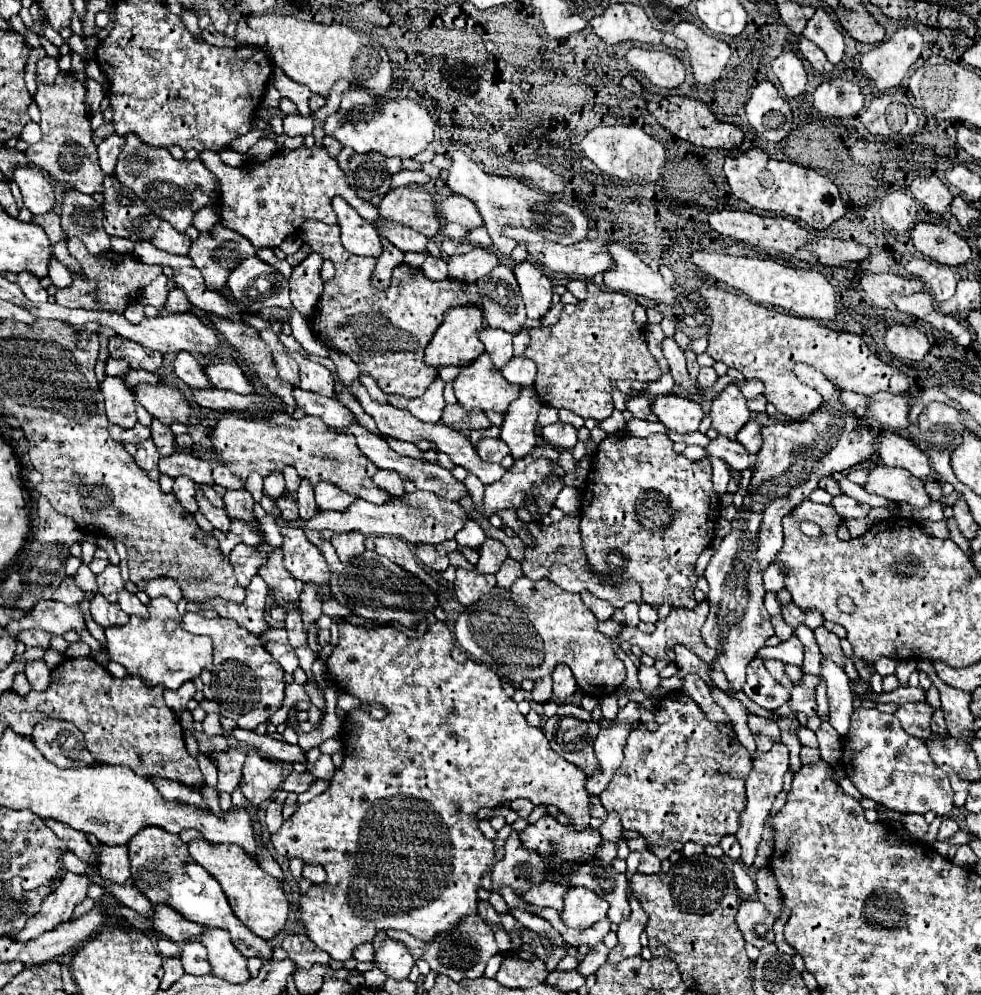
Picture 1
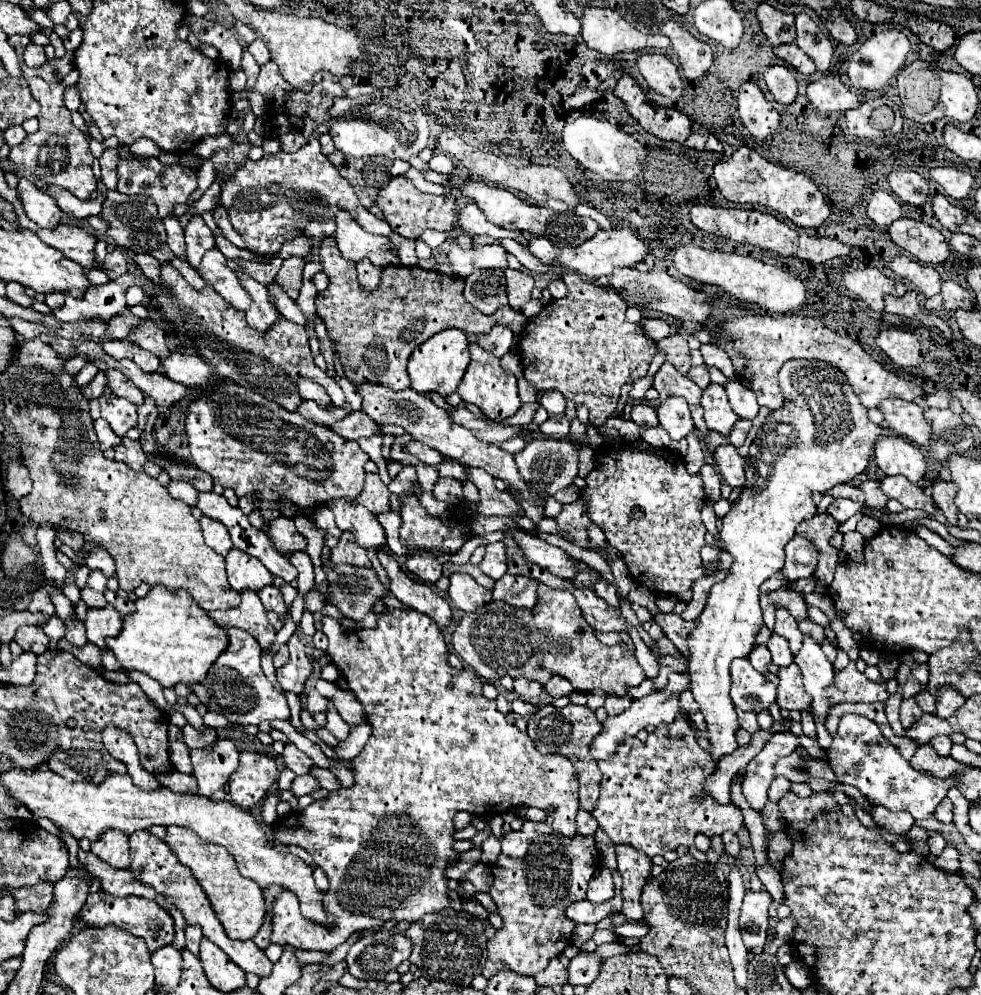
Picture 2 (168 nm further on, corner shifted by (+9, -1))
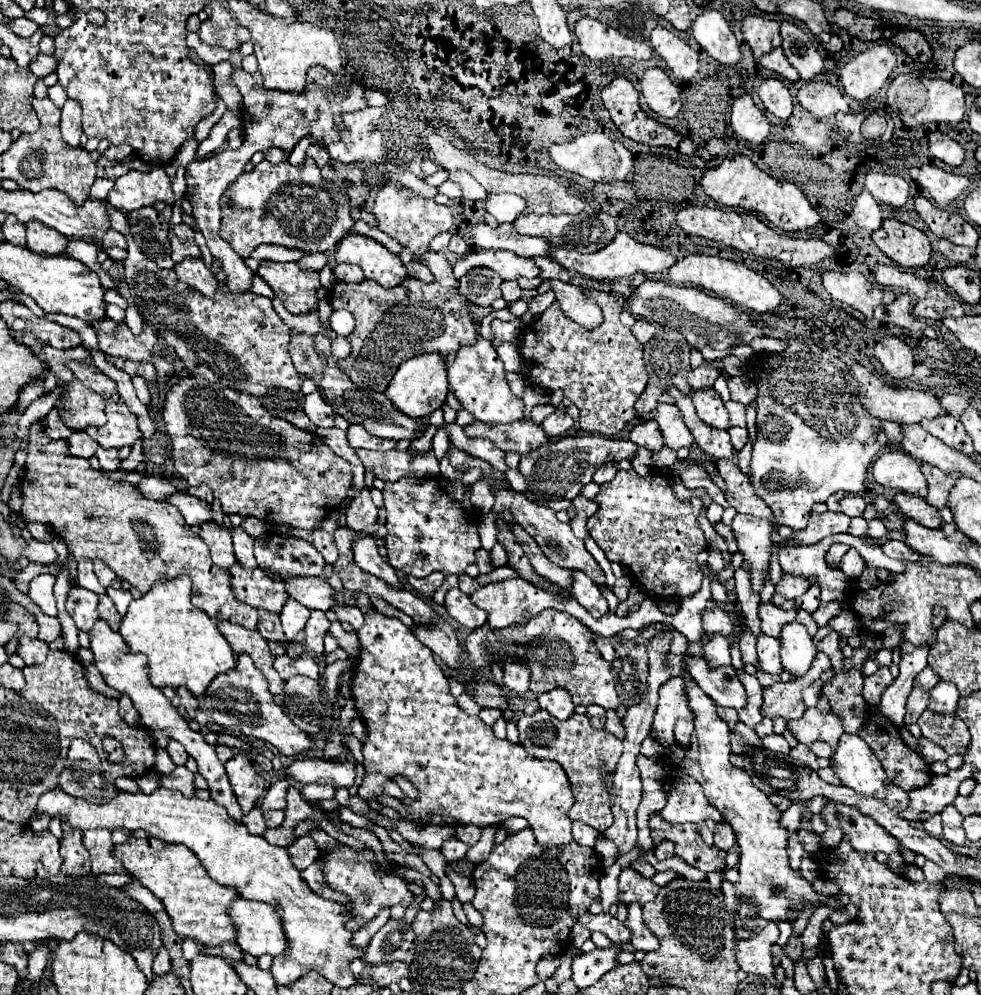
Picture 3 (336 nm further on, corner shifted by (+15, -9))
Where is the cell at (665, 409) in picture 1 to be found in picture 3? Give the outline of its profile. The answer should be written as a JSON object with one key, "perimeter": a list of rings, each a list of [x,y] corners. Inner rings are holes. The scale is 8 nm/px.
{"perimeter":[[[662,403],[658,405],[656,409],[656,423],[662,431],[662,437],[664,437],[664,443],[670,447],[670,449],[680,449],[680,447],[690,447],[694,443],[694,437],[692,433],[686,429],[684,421],[682,421],[682,415],[680,415],[680,409],[672,403]]]}

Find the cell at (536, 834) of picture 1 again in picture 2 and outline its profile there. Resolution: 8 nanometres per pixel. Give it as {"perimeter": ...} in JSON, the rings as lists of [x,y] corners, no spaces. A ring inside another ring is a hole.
{"perimeter":[[[524,821],[520,831],[510,831],[502,837],[502,853],[498,861],[490,865],[490,873],[494,877],[494,883],[488,891],[488,895],[496,903],[496,911],[502,917],[502,929],[496,931],[496,935],[488,941],[488,959],[484,965],[482,975],[486,979],[494,977],[498,971],[510,969],[518,975],[530,975],[544,971],[552,957],[562,953],[572,943],[572,931],[576,923],[566,917],[566,907],[574,901],[586,899],[586,887],[596,869],[600,867],[596,843],[592,837],[574,835],[572,839],[564,839],[562,835],[554,833],[546,823],[534,823]]]}

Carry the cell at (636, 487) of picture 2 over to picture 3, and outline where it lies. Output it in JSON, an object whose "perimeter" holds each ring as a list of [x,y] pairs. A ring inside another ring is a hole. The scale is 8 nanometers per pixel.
{"perimeter":[[[630,469],[618,471],[612,481],[600,485],[594,501],[598,511],[586,523],[588,533],[610,561],[628,569],[638,589],[648,597],[688,599],[698,593],[702,573],[696,555],[706,547],[698,525],[700,499],[678,499],[670,481],[660,471],[642,477]]]}

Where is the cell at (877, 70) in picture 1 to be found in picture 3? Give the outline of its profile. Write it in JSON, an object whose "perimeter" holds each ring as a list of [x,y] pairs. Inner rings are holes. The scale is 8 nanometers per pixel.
{"perimeter":[[[878,45],[864,53],[858,53],[840,71],[844,93],[864,101],[884,87],[896,65],[894,53],[886,45]]]}

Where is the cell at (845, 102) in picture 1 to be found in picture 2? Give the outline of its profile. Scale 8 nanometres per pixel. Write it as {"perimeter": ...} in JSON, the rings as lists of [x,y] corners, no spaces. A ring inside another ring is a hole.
{"perimeter":[[[822,77],[810,83],[806,87],[806,97],[822,113],[856,109],[860,105],[858,97],[838,77]]]}

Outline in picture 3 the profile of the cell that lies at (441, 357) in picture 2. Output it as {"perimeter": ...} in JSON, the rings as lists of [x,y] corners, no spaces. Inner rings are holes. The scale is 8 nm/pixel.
{"perimeter":[[[436,351],[430,355],[416,355],[398,367],[396,375],[392,377],[392,381],[386,389],[386,395],[406,415],[428,417],[436,409],[440,409],[446,401],[446,395],[448,395],[446,373],[448,373],[448,367],[444,363],[444,359],[440,359],[440,355],[436,355]]]}

